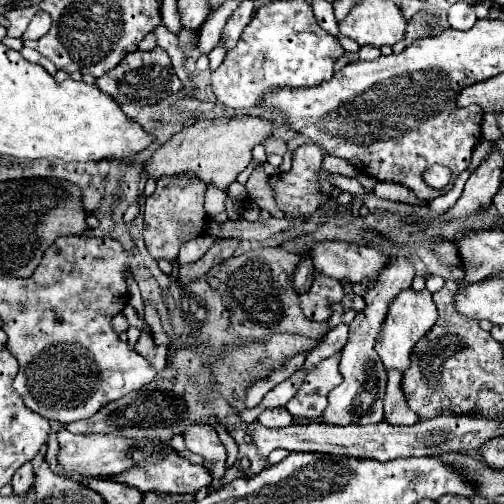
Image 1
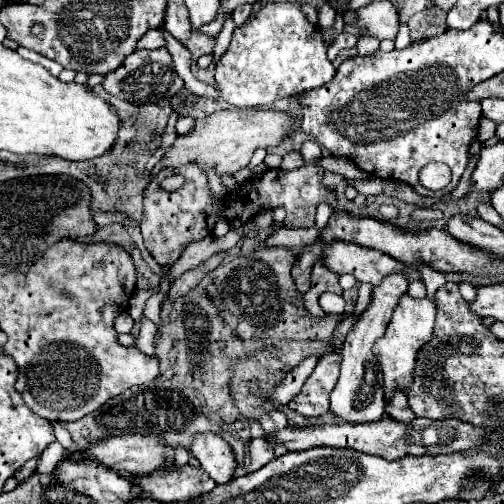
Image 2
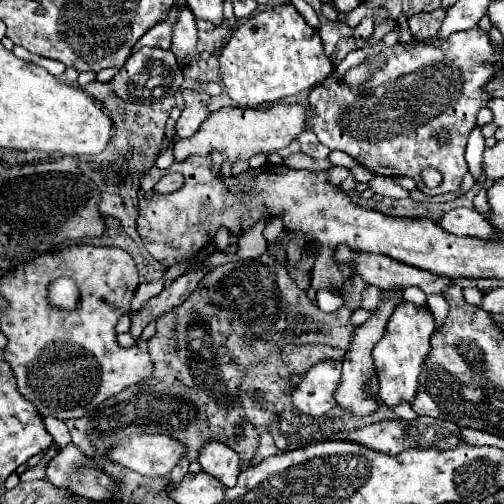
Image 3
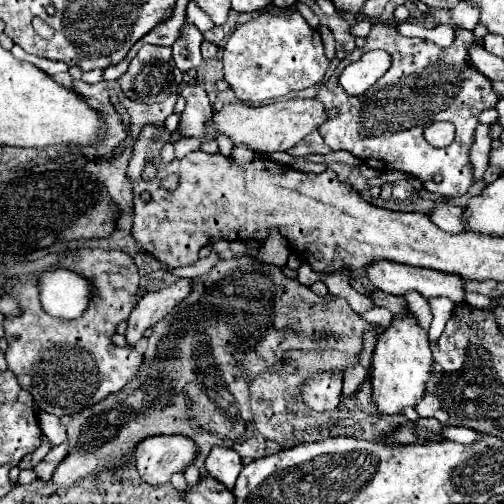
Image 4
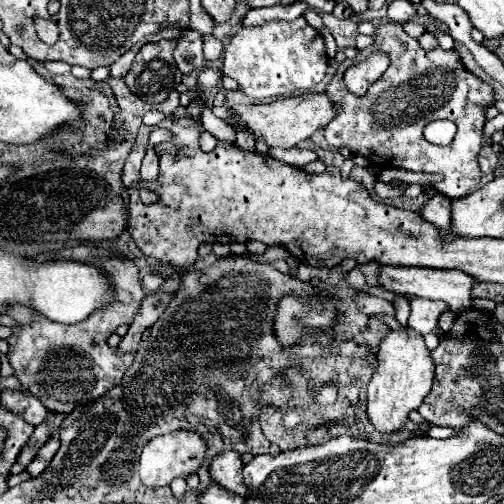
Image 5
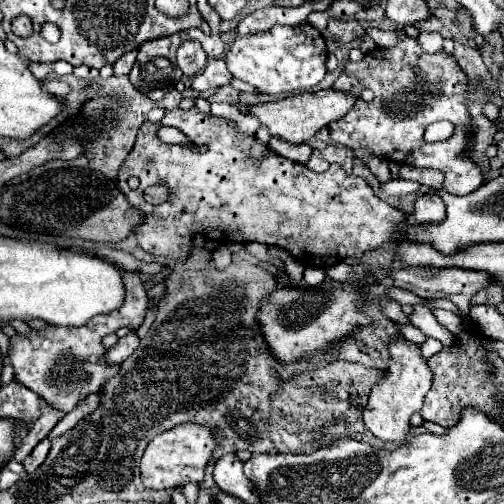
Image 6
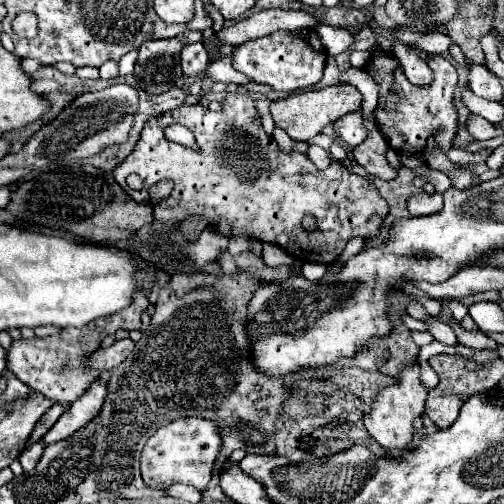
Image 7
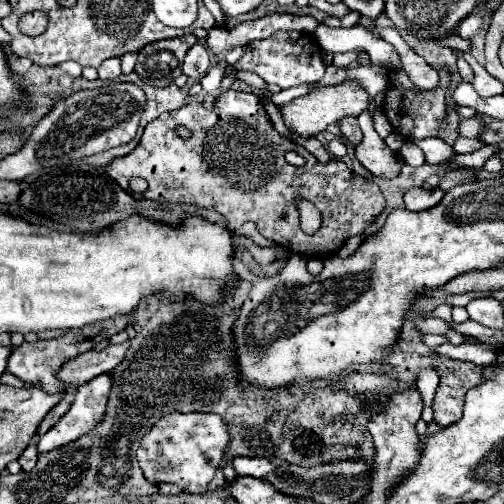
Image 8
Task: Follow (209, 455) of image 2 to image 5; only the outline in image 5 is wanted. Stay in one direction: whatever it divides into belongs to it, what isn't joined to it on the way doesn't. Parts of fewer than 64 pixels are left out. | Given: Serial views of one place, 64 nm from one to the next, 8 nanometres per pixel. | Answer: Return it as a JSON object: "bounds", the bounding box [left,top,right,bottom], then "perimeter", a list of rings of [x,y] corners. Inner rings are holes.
{"bounds":[210,452,248,498],"perimeter":[[[222,452],[218,454],[214,460],[212,460],[212,466],[210,466],[210,476],[216,484],[220,484],[222,488],[238,494],[238,496],[244,496],[248,498],[248,490],[244,486],[244,480],[242,480],[242,460],[240,460],[240,454],[238,452]]]}

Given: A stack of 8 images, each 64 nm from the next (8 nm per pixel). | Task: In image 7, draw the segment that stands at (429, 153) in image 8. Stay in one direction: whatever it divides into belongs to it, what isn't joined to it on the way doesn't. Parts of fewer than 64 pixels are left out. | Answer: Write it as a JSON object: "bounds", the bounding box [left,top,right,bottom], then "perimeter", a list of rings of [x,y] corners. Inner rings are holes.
{"bounds":[448,148,490,164],"perimeter":[[[458,148],[448,150],[448,158],[450,158],[452,162],[456,162],[456,164],[470,164],[470,162],[478,164],[478,162],[484,162],[486,156],[490,156],[490,150],[480,150],[478,154],[470,154],[470,152],[458,150]]]}

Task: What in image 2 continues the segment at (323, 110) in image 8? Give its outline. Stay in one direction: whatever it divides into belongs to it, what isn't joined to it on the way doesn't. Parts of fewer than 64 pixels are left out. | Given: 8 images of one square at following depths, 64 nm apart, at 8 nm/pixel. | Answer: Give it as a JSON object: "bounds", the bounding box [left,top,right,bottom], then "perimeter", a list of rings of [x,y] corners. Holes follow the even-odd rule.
{"bounds":[166,108,294,176],"perimeter":[[[232,108],[220,110],[196,122],[194,130],[186,136],[178,136],[174,146],[166,152],[166,168],[176,168],[188,162],[198,162],[202,170],[214,168],[220,176],[224,172],[234,174],[236,170],[248,166],[252,154],[258,148],[274,148],[284,142],[294,126],[294,118],[278,110],[252,110],[252,108]]]}

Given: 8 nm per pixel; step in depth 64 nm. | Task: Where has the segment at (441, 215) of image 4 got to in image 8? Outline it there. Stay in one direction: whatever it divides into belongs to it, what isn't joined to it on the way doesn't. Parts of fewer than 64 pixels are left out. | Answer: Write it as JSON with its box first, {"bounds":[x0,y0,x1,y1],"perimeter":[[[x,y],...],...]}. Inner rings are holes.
{"bounds":[404,188,444,212],"perimeter":[[[410,188],[406,194],[404,194],[404,206],[412,212],[418,212],[418,210],[428,210],[432,208],[434,204],[438,204],[442,200],[444,192],[442,188],[432,188],[432,190],[424,190],[424,188]]]}

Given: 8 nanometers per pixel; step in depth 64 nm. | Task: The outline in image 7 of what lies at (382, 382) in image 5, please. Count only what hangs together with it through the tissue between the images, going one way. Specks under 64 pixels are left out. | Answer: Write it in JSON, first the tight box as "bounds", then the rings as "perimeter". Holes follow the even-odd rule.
{"bounds":[364,364,428,458],"perimeter":[[[418,364],[402,368],[398,384],[380,390],[380,394],[372,406],[372,412],[368,416],[364,416],[364,426],[370,432],[370,436],[386,450],[384,456],[396,458],[396,456],[404,456],[404,452],[410,452],[410,442],[414,438],[412,422],[424,412],[426,396],[428,396],[428,390],[420,382]]]}

